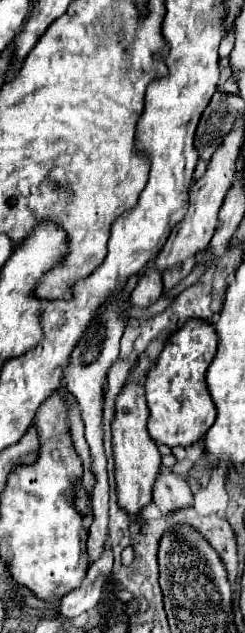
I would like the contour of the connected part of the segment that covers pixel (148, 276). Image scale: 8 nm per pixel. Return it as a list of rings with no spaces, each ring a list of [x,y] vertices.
[[[150,265],[146,269],[146,273],[140,277],[140,281],[134,287],[134,291],[132,291],[132,305],[134,307],[152,305],[154,301],[160,299],[162,289],[164,289],[162,287],[162,273],[154,265]]]

